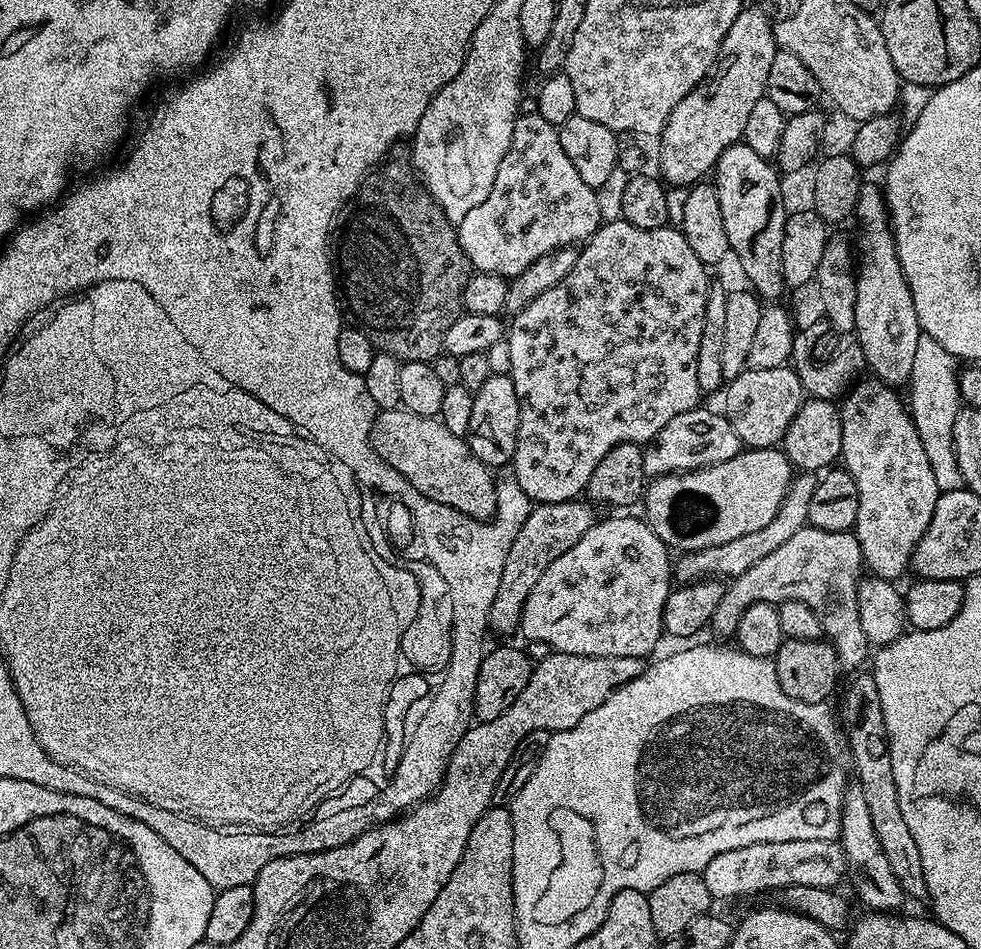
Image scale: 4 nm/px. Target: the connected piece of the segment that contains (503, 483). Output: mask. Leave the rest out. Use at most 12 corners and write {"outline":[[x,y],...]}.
{"outline":[[511,474],[498,515],[470,518],[414,490],[423,559],[444,564],[464,644],[484,632],[506,554],[534,502]]}

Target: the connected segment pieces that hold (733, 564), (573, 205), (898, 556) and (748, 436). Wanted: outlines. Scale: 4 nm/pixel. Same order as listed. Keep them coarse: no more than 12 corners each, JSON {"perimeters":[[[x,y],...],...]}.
{"perimeters":[[[793,475],[766,526],[685,552],[680,582],[735,578],[808,524],[817,477]],[[514,122],[458,225],[475,271],[517,276],[600,229],[559,127]],[[895,387],[839,405],[863,565],[895,581],[941,489]],[[792,366],[747,367],[722,411],[741,445],[777,447],[806,399]]]}

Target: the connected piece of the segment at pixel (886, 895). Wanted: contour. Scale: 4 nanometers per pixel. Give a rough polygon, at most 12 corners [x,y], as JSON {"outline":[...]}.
{"outline":[[849,783],[840,848],[852,888],[874,912],[906,897],[874,834],[862,786]]}

